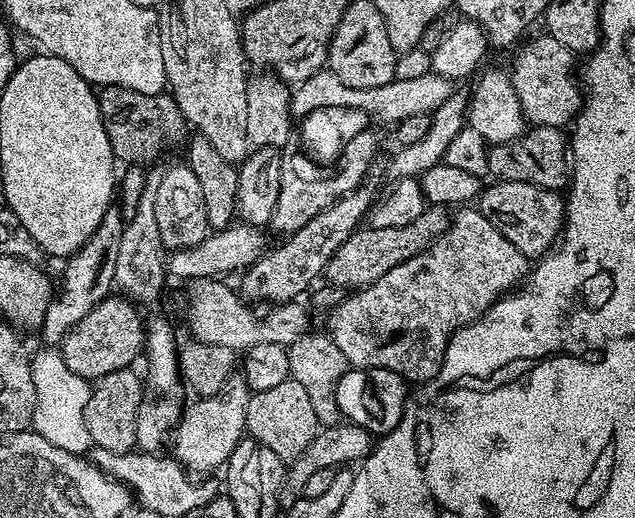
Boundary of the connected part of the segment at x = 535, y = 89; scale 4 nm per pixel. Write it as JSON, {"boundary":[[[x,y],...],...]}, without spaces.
{"boundary":[[[548,34],[540,35],[518,50],[511,67],[511,79],[515,94],[519,94],[519,106],[530,125],[564,129],[576,117],[583,103],[578,85],[577,88],[573,85],[575,53]]]}

